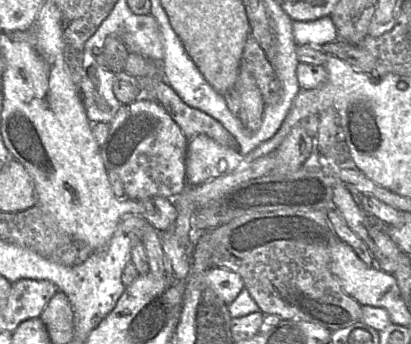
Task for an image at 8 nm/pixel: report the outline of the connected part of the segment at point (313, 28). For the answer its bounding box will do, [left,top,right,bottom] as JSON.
[292,17,338,47]

